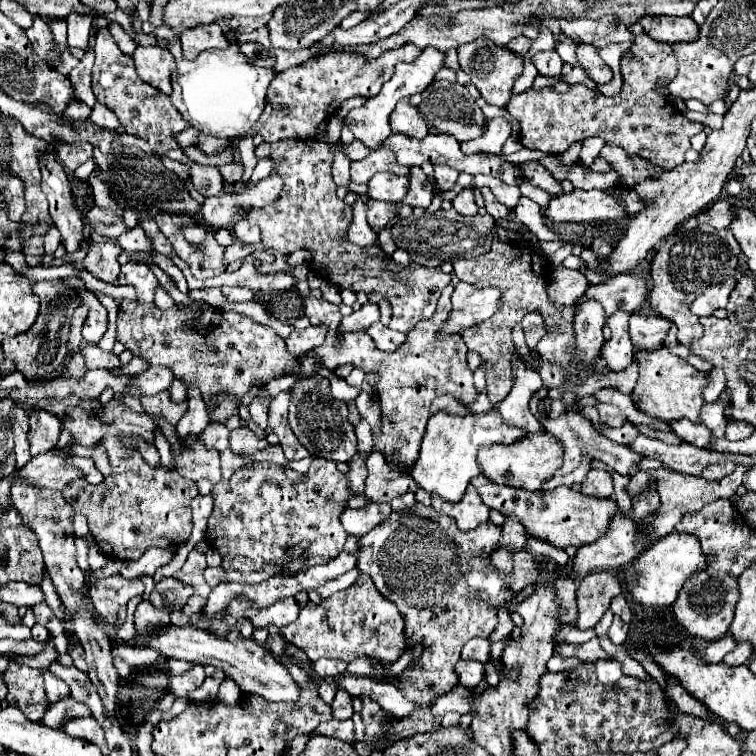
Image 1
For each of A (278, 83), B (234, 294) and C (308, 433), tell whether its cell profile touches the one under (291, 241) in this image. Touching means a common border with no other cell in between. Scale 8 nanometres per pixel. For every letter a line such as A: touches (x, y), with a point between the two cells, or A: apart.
A: touches (288, 138)
B: apart
C: apart

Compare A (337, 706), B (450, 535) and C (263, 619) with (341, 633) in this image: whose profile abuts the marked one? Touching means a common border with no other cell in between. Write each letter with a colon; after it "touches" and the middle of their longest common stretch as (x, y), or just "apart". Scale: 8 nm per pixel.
A: apart
B: touches (391, 602)
C: touches (292, 620)

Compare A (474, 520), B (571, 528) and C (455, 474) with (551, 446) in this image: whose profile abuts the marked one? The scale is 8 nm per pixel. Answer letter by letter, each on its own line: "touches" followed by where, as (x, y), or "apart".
A: apart
B: touches (507, 486)
C: touches (494, 444)

